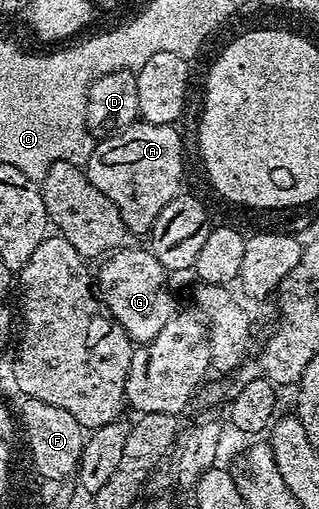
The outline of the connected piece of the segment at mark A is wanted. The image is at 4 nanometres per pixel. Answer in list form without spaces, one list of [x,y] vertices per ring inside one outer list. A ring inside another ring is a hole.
[[[136,122],[128,128],[112,131],[104,140],[96,143],[91,157],[87,159],[85,171],[89,182],[119,208],[121,222],[132,234],[150,233],[153,222],[157,222],[157,214],[165,210],[165,206],[173,197],[180,195],[179,183],[183,180],[183,140],[179,137],[178,127],[175,124],[144,124]]]

